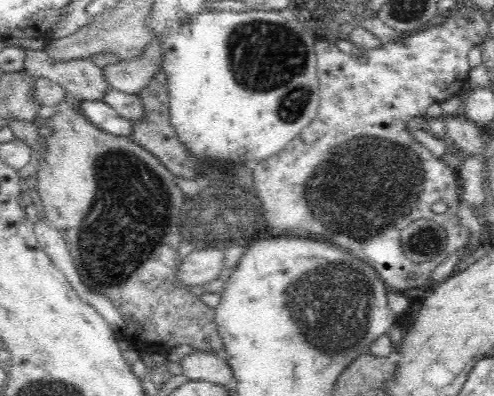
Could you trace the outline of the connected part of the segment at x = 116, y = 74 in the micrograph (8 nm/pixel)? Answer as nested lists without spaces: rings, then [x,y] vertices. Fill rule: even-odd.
[[[153,40],[147,45],[147,51],[139,59],[133,61],[120,61],[115,65],[101,68],[106,83],[127,94],[137,94],[146,87],[158,68],[162,66],[160,41]]]

